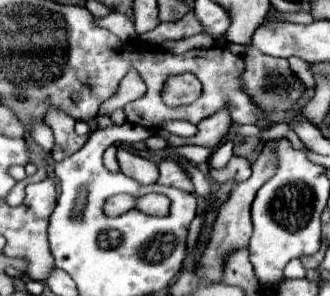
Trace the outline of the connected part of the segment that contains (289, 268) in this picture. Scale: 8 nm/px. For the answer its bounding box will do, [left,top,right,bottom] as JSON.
[284,259,306,279]

